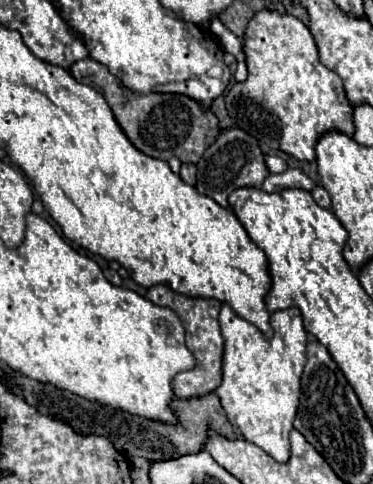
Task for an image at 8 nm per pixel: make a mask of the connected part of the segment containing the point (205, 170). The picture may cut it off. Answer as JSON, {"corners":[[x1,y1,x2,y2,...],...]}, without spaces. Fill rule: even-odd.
{"corners":[[223,130,217,140,205,150,201,160,197,162,197,192,213,198,223,208,231,208,229,194,237,188,253,188,261,186,265,176,269,174,263,152,257,146,257,140,243,130]]}

